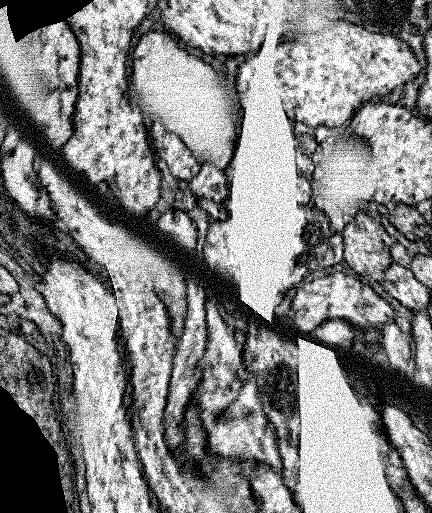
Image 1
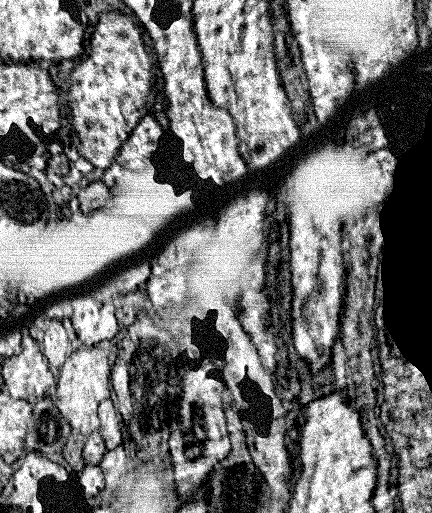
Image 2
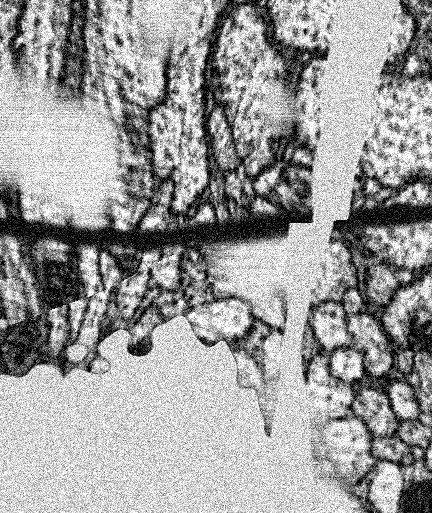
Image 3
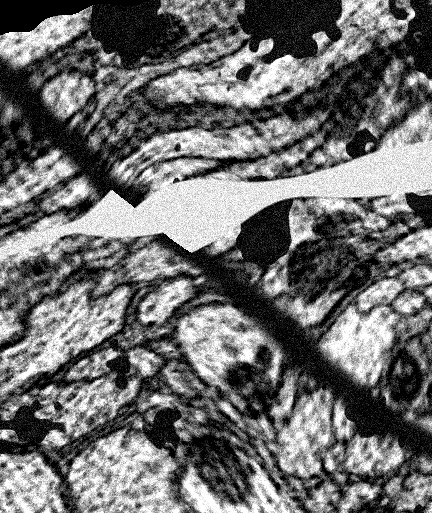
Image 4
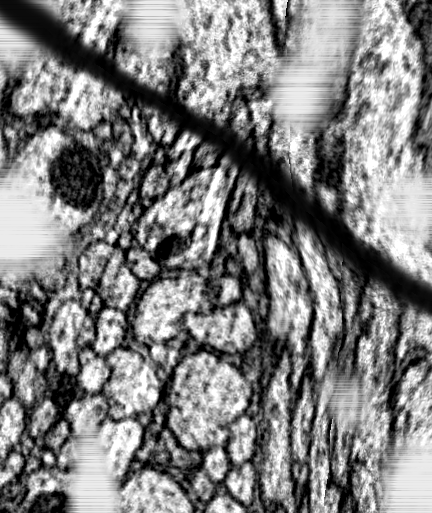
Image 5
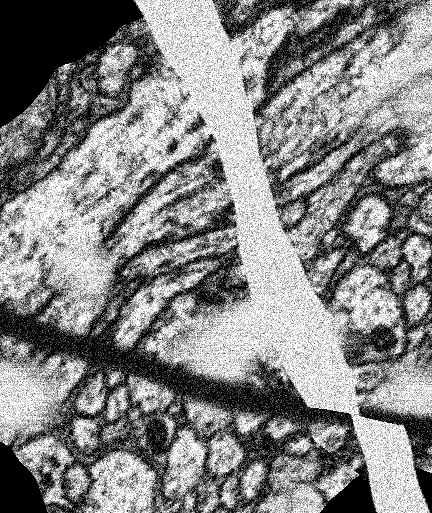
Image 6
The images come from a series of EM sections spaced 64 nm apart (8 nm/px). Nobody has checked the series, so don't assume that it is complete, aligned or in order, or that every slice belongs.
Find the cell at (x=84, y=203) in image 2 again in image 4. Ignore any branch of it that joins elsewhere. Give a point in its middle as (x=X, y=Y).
(x=178, y=377)

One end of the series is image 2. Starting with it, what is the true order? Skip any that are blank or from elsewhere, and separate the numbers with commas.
2, 3, 4, 1, 6, 5

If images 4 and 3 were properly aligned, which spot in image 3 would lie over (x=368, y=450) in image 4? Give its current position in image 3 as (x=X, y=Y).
(x=365, y=339)

